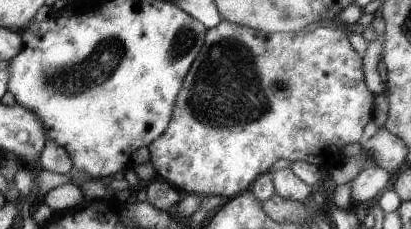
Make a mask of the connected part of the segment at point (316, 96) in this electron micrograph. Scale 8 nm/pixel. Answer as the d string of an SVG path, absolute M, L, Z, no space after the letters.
M222 19L221 23L208 29L204 46L184 77L181 89L175 100L174 112L171 116L169 127L157 139L154 139L148 147L151 153L151 162L156 169L158 177L167 180L177 189L199 196L219 195L224 201L229 200L249 189L255 179L261 174L266 174L273 163L279 161L279 159L289 159L292 162L307 162L315 164L324 170L331 170L335 166L339 166L343 157L345 157L341 152L341 147L349 145L349 143L355 143L355 141L361 141L365 125L372 120L373 99L375 97L367 89L365 79L363 79L363 61L361 61L359 53L351 45L344 31L320 26L311 32L301 30L297 33L275 32L270 34Z

